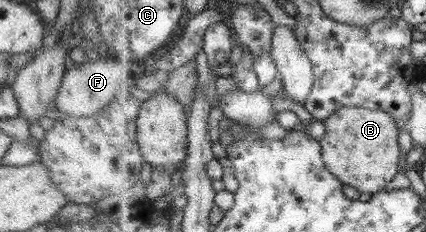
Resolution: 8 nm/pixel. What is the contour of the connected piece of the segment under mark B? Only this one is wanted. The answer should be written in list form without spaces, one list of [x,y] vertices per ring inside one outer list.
[[[343,107],[328,119],[326,130],[325,138],[320,141],[324,162],[345,185],[360,193],[378,194],[399,173],[402,157],[399,126],[389,112]]]

